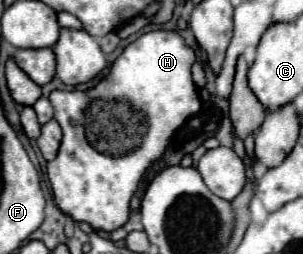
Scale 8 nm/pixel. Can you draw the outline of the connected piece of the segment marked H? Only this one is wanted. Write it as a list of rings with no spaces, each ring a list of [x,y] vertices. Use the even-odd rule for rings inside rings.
[[[152,30],[152,32],[142,34],[132,44],[128,44],[124,52],[116,58],[116,62],[110,66],[108,76],[100,82],[102,88],[106,88],[106,98],[102,96],[90,102],[88,94],[80,90],[70,90],[70,92],[54,90],[50,94],[50,102],[54,106],[54,118],[62,126],[64,138],[62,138],[58,156],[52,162],[48,162],[48,178],[54,190],[54,202],[64,214],[72,216],[76,222],[86,222],[94,230],[104,230],[104,232],[118,230],[128,222],[130,200],[138,188],[140,178],[144,176],[148,166],[164,154],[170,136],[202,106],[196,86],[192,82],[192,72],[190,72],[194,62],[196,62],[196,56],[192,48],[186,46],[184,38],[178,32]],[[86,106],[88,106],[88,128],[84,136]]]

